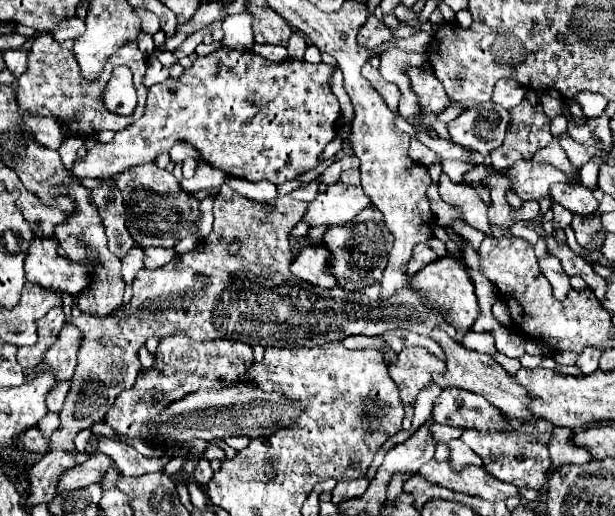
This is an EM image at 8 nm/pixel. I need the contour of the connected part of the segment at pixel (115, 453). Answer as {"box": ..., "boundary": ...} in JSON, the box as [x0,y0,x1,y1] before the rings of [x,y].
{"box":[99,437,169,477],"boundary":[[[107,437],[99,439],[99,451],[113,459],[113,463],[117,465],[121,475],[129,475],[129,477],[141,477],[151,471],[161,471],[169,463],[167,455],[163,455],[159,459],[157,457],[149,459],[149,457],[139,455],[133,447],[125,445],[121,441],[115,441],[115,439],[107,439]]]}

